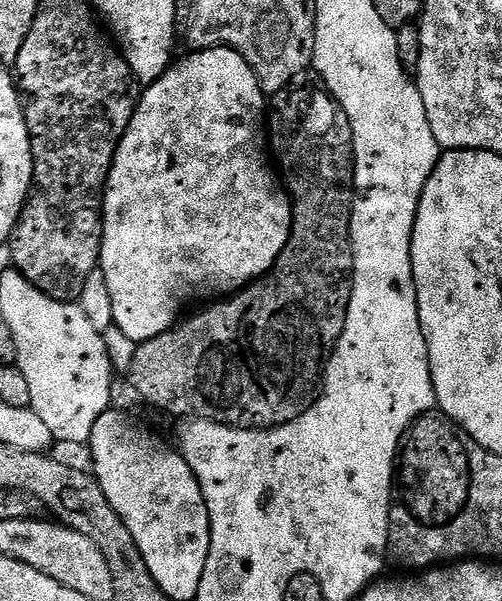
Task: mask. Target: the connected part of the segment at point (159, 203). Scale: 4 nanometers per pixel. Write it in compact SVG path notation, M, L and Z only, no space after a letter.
M225 45L198 49L190 54L194 55L184 56L179 63L178 60L171 62L167 71L141 92L132 121L124 137L118 140L114 164L110 167L110 176L106 179L104 198L100 204L102 209L100 270L104 273L104 281L108 281L108 290L112 293L114 325L119 327L124 337L128 337L135 345L152 337L160 337L160 333L174 326L183 318L187 310L185 307L193 299L207 295L207 300L218 301L233 295L235 291L241 291L261 275L268 274L274 262L280 257L284 245L288 245L294 220L294 204L290 202L287 189L272 167L270 172L270 167L266 164L266 155L262 152L262 143L264 147L268 139L268 131L264 126L264 120L268 115L268 98L256 81L256 73L252 73L252 65L244 61L239 51L234 51Z

